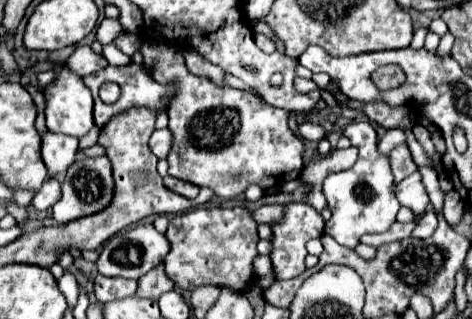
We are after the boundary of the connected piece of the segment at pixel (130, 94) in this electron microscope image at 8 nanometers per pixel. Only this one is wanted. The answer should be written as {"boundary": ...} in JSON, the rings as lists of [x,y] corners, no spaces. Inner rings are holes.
{"boundary":[[[127,64],[127,66],[119,67],[108,65],[105,69],[95,72],[95,74],[83,76],[83,82],[85,82],[85,86],[93,92],[93,100],[95,100],[95,110],[93,110],[93,114],[95,114],[95,124],[97,124],[99,128],[101,128],[101,124],[105,126],[113,116],[123,114],[123,112],[127,112],[129,108],[135,108],[135,106],[145,106],[145,108],[153,110],[155,114],[161,114],[163,110],[169,108],[169,102],[175,98],[175,84],[171,84],[171,82],[169,82],[169,84],[159,84],[159,82],[155,82],[155,80],[149,76],[147,66],[143,66],[143,64]],[[107,80],[117,82],[117,84],[121,86],[121,98],[119,98],[115,104],[105,104],[105,102],[101,102],[101,98],[99,98],[99,86],[101,86],[103,82],[107,82]]]}

